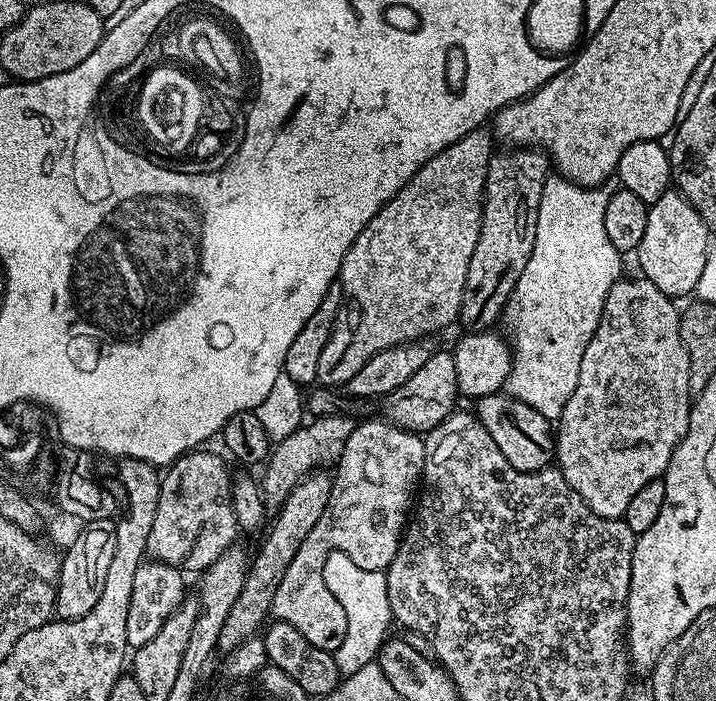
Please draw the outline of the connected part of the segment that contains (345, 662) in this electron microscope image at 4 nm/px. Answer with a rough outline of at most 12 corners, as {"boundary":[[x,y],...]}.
{"boundary":[[332,552],[322,578],[346,613],[340,675],[379,657],[393,627],[388,578]]}

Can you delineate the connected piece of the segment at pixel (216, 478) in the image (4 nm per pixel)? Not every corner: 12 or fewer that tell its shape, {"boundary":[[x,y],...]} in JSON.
{"boundary":[[223,455],[160,477],[147,555],[203,574],[238,537]]}

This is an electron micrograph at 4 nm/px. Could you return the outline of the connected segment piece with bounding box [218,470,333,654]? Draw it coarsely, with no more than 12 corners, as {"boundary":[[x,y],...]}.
{"boundary":[[333,477],[290,490],[251,557],[218,645],[233,652],[269,619],[282,577],[314,530]]}

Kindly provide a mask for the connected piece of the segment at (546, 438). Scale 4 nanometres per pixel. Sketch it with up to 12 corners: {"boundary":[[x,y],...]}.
{"boundary":[[507,394],[474,412],[514,470],[556,455],[553,421]]}

